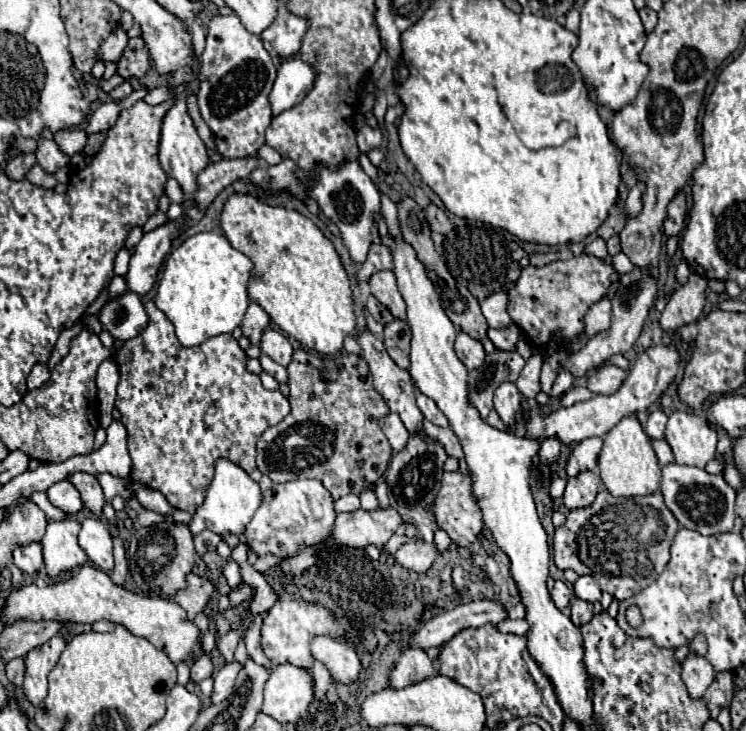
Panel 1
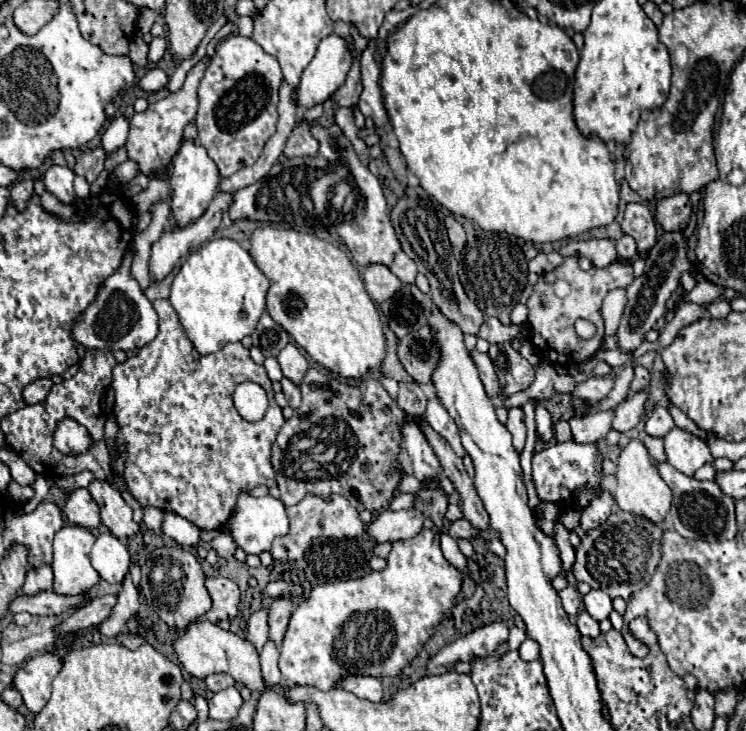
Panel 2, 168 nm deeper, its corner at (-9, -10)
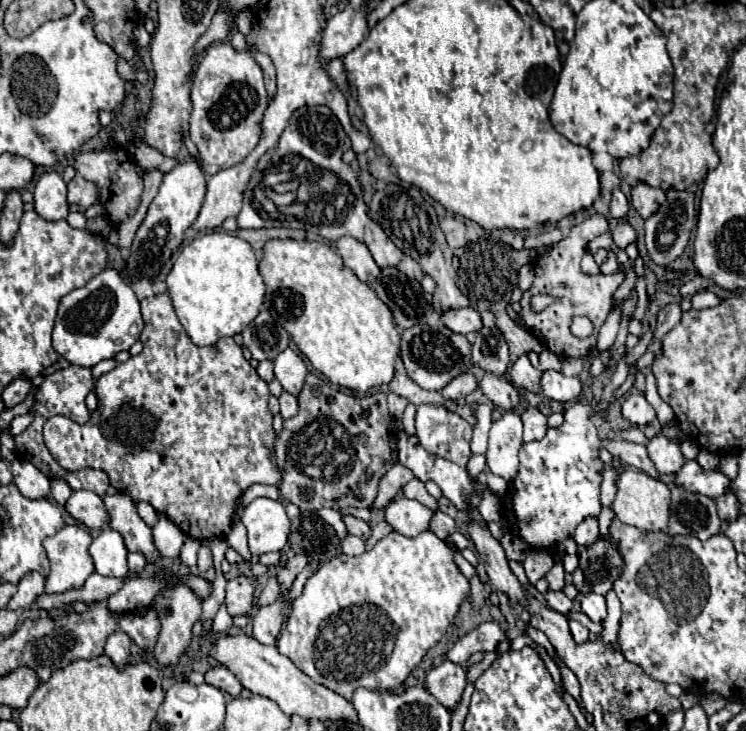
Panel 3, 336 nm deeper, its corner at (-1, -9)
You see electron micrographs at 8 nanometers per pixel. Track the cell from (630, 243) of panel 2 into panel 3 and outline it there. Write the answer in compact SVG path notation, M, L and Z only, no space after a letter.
M619 221L617 227L613 229L613 241L615 241L621 249L625 249L629 243L635 241L635 231L633 231L633 227L631 227L627 221Z

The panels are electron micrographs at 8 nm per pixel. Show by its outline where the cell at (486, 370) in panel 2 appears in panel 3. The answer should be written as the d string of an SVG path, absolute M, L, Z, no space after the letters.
M485 373L483 379L481 379L481 391L499 407L499 409L505 409L505 411L511 411L519 405L519 393L515 391L515 387L505 381L505 379L499 379L497 375L493 373Z

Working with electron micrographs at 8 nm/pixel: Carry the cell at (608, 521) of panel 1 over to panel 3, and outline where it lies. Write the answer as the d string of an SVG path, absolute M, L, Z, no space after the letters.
M599 537L589 547L579 547L579 567L573 573L573 585L579 593L607 595L613 581L623 571L623 559L611 539Z

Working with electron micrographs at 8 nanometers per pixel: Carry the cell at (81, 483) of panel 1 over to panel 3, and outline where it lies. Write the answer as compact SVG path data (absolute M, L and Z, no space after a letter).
M123 493L105 495L103 501L111 515L111 529L123 535L127 549L141 553L149 563L155 563L161 557L159 549L153 543L151 527L137 515L135 503Z

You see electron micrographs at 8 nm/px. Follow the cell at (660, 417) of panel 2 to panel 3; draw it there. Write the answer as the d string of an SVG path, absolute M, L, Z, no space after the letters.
M631 393L623 399L621 403L621 415L625 419L629 419L633 425L647 425L649 421L653 421L655 409L647 403L643 393Z

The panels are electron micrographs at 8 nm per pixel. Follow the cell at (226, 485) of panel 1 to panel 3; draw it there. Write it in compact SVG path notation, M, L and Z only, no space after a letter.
M255 499L245 507L243 523L249 533L249 549L253 555L281 551L287 545L289 517L281 501Z

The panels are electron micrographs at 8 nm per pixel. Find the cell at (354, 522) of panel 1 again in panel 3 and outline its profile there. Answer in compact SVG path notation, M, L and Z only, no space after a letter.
M399 497L385 507L385 521L405 537L415 537L429 529L433 511L419 501Z

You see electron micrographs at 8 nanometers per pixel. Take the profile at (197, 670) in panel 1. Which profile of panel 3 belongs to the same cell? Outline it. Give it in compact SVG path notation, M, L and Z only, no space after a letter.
M213 667L205 673L205 681L215 685L217 689L225 691L225 693L231 693L231 697L239 697L241 691L243 691L243 685L239 683L239 679L227 671L225 667Z

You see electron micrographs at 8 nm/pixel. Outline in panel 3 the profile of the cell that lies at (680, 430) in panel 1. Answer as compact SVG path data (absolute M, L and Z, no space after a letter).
M653 437L647 443L647 455L659 473L677 473L685 463L679 445L667 437Z

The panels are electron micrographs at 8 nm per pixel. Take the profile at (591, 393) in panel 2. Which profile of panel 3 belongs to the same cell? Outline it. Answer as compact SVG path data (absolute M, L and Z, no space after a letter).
M549 369L541 373L541 389L543 389L543 395L549 399L569 403L579 397L581 381L579 377L565 377L563 373Z

